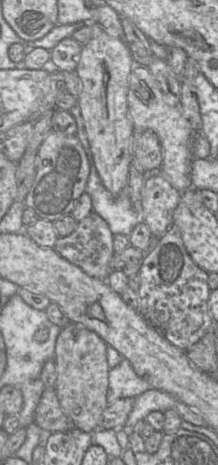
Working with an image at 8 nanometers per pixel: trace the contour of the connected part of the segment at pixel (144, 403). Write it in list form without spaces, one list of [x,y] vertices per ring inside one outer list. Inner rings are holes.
[[[150,389],[143,394],[134,398],[133,409],[123,428],[131,430],[133,426],[140,420],[145,420],[149,413],[160,411],[162,413],[172,409],[177,399],[169,393]]]

